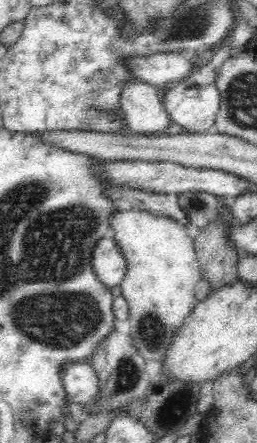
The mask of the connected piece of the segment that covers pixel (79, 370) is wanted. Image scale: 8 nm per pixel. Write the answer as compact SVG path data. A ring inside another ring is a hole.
M86 360L65 361L65 365L61 365L61 382L67 399L82 407L89 406L93 397L99 397L95 368Z

